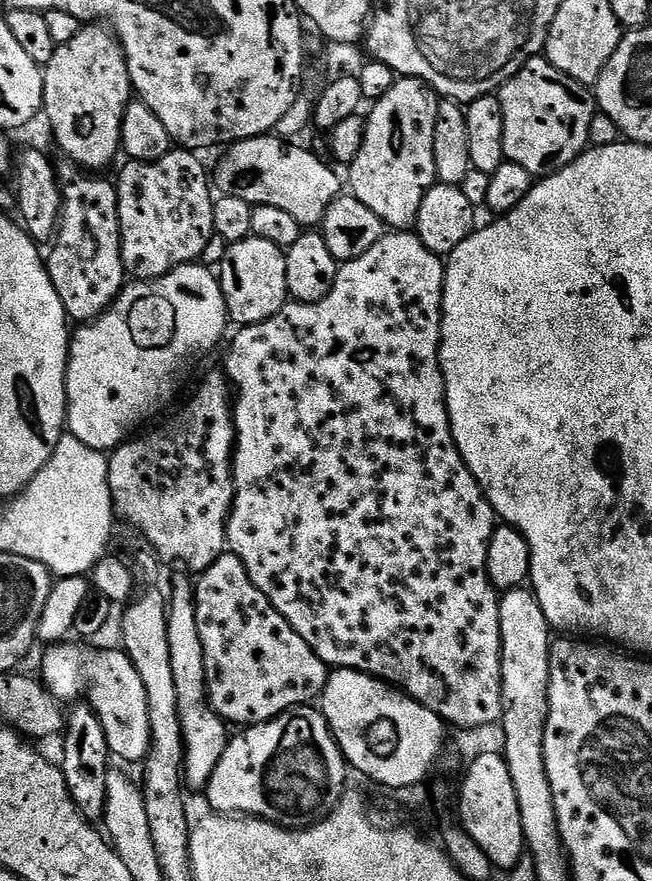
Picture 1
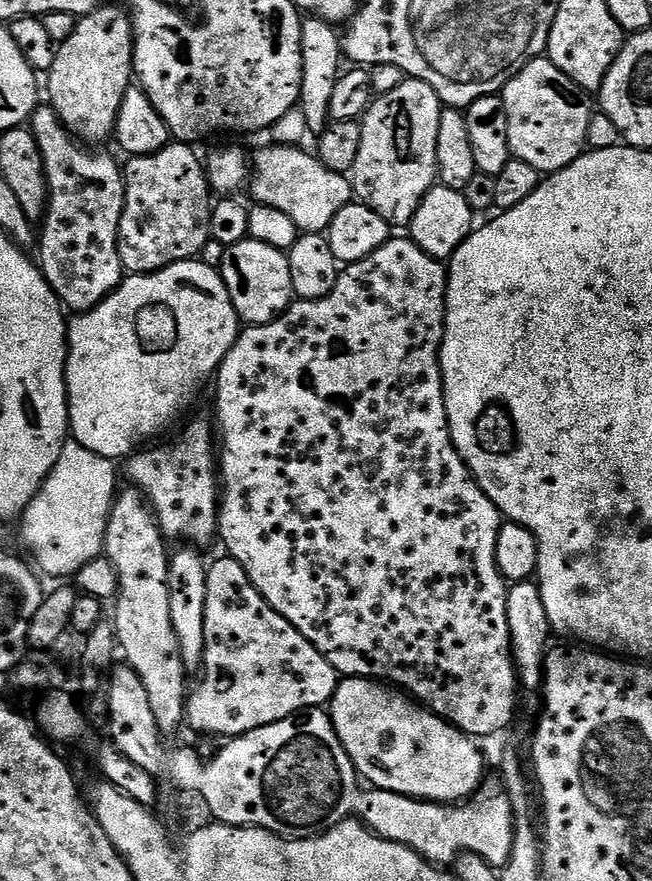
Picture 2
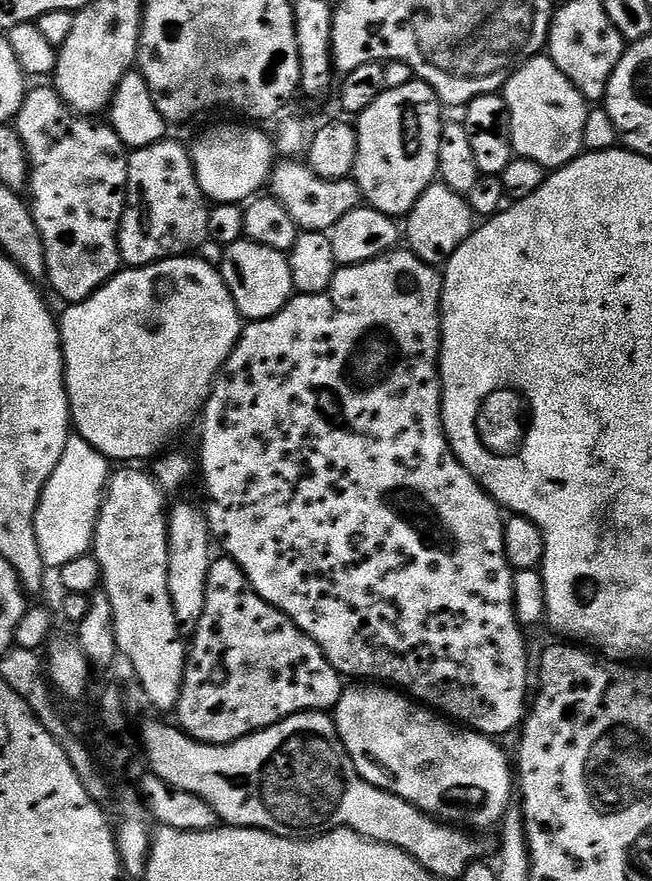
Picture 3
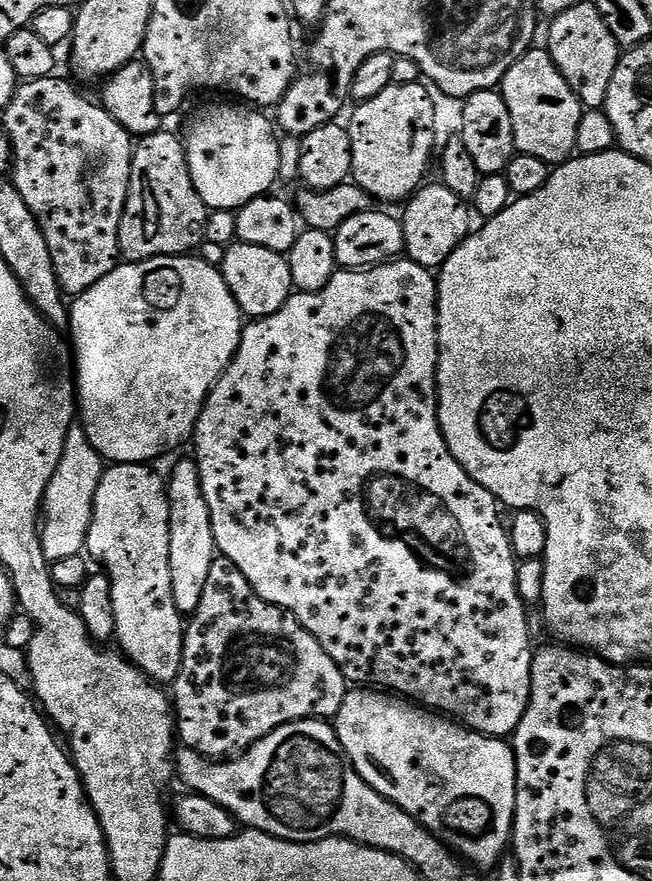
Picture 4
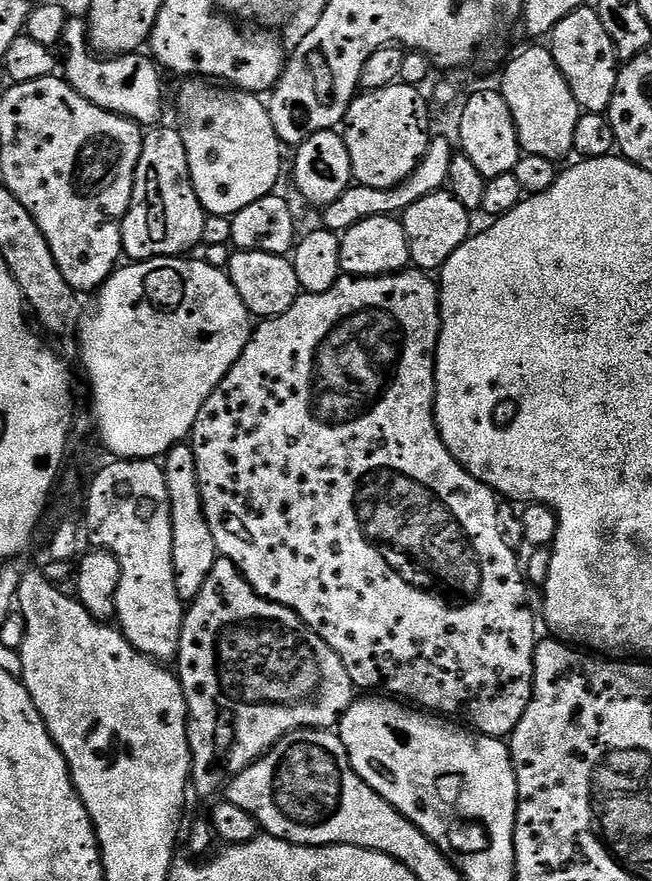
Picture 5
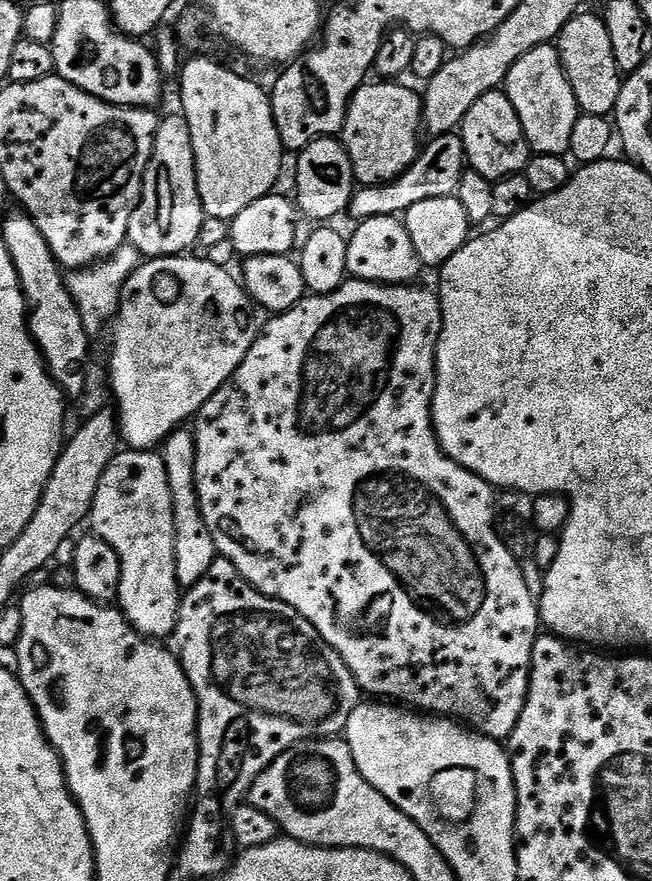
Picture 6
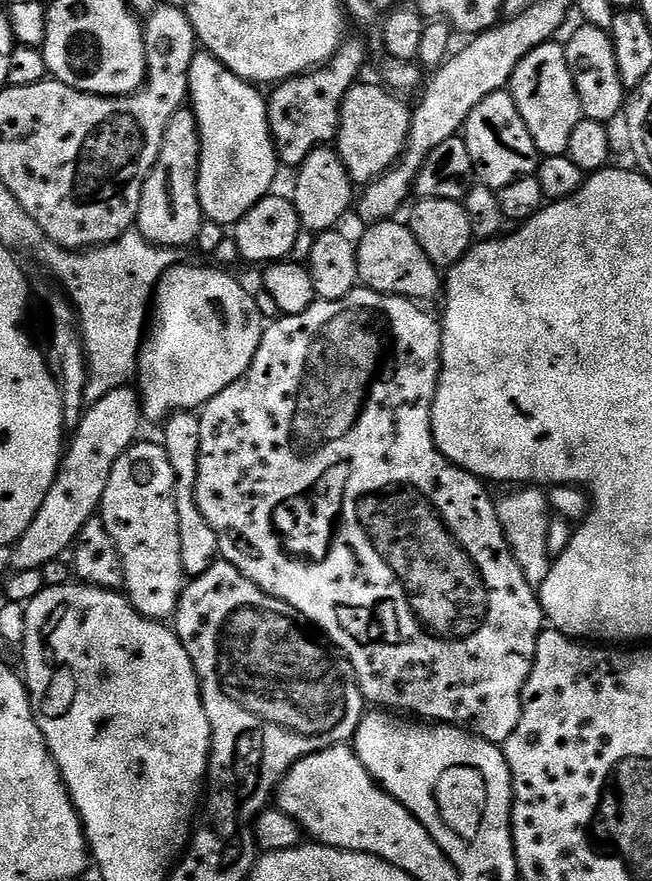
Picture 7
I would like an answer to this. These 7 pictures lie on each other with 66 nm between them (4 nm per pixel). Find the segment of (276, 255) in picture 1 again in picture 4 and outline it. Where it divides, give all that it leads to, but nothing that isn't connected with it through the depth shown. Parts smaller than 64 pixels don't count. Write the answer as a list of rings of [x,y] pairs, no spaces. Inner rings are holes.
[[[239,242],[227,245],[220,273],[230,294],[234,294],[241,313],[248,318],[269,316],[282,310],[284,303],[294,294],[287,255],[266,250],[266,246],[250,246]]]

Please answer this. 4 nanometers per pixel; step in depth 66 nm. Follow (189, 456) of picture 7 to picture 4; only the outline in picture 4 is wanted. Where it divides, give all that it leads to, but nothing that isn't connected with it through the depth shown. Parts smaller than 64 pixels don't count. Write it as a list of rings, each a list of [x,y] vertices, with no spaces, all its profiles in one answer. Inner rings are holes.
[[[195,459],[178,461],[172,468],[172,477],[167,477],[166,487],[170,500],[170,582],[174,586],[174,602],[178,610],[182,614],[191,614],[202,602],[202,590],[206,586],[206,578],[210,578],[210,566],[218,559],[216,539],[210,522],[210,506],[206,506],[206,498],[202,494],[200,471]]]

